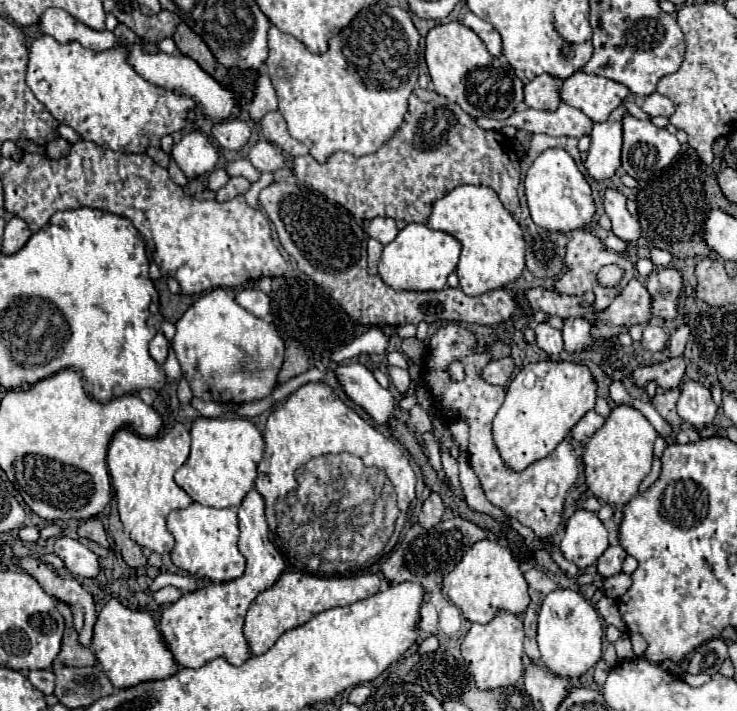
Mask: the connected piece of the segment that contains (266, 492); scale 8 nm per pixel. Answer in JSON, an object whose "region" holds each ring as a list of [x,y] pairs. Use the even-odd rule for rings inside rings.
{"region":[[[306,383],[300,389],[296,389],[284,403],[276,405],[276,409],[270,413],[264,429],[264,456],[258,463],[258,477],[256,477],[256,491],[266,501],[266,511],[274,511],[274,501],[278,497],[284,497],[296,487],[294,471],[308,463],[314,457],[322,457],[328,453],[352,453],[362,457],[364,465],[382,469],[388,479],[394,485],[394,491],[398,495],[398,507],[400,515],[395,522],[394,532],[387,542],[382,554],[389,554],[398,542],[403,525],[406,523],[406,511],[414,495],[416,475],[410,467],[408,457],[404,455],[404,449],[396,445],[392,439],[384,437],[380,431],[376,431],[370,423],[366,423],[354,409],[350,409],[328,383]]]}

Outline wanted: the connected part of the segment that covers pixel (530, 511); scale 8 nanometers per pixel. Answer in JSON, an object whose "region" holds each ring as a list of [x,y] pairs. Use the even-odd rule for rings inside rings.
{"region":[[[454,323],[438,329],[428,345],[430,355],[426,357],[424,381],[428,383],[428,389],[436,397],[436,405],[446,415],[446,419],[456,419],[460,415],[466,417],[470,425],[470,441],[468,441],[470,465],[476,471],[488,501],[504,509],[510,517],[514,517],[522,525],[530,527],[538,537],[558,537],[564,529],[566,495],[578,481],[580,461],[576,459],[572,445],[568,441],[562,441],[546,459],[532,463],[522,473],[514,473],[502,463],[498,449],[494,447],[492,441],[492,419],[500,409],[506,393],[502,387],[494,387],[480,379],[482,367],[490,361],[490,357],[488,353],[472,353],[474,343],[476,337]],[[454,359],[462,359],[466,363],[466,377],[460,383],[454,383],[448,377],[448,363],[452,363]]]}

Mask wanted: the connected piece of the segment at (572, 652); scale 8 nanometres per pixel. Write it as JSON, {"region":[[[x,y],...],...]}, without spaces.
{"region":[[[560,589],[544,597],[538,613],[538,647],[542,653],[542,663],[550,671],[558,675],[582,677],[602,657],[602,635],[604,629],[596,609],[580,593]]]}

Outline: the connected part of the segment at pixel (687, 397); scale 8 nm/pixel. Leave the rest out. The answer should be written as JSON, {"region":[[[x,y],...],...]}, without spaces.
{"region":[[[696,381],[684,383],[680,399],[678,399],[678,415],[686,423],[690,423],[696,429],[710,425],[716,417],[716,409],[718,407],[714,405],[708,387],[704,387]]]}

